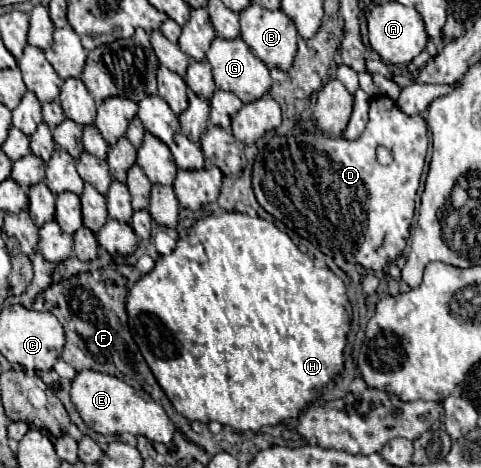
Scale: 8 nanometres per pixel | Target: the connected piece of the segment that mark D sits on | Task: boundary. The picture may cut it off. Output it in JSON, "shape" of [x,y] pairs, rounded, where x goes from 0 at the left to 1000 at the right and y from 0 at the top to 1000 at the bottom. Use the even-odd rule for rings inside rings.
{"shape":[[[778,205],[769,214],[769,256],[761,278],[736,303],[715,295],[678,295],[669,286],[624,286],[615,291],[615,316],[549,312],[528,346],[528,415],[557,457],[649,517],[674,543],[707,534],[719,551],[744,560],[757,573],[794,577],[802,564],[819,560],[844,526],[861,466],[861,419],[873,397],[873,376],[886,346],[886,312],[886,261],[873,244],[848,248],[823,226],[815,209]],[[786,308],[815,321],[815,350],[790,355],[778,325]]]}

